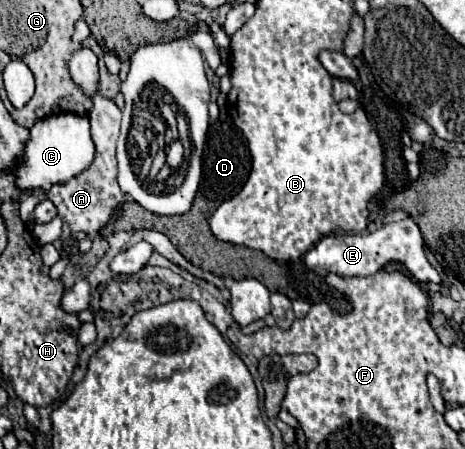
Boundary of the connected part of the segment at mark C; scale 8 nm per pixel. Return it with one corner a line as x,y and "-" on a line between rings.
53,114
49,118
41,118
31,128
31,140
25,144
25,158
21,166
17,166
17,186
21,190
35,190
67,182
69,178
81,174
81,170
89,168
89,162
93,162
95,146
89,132
89,118
79,114

